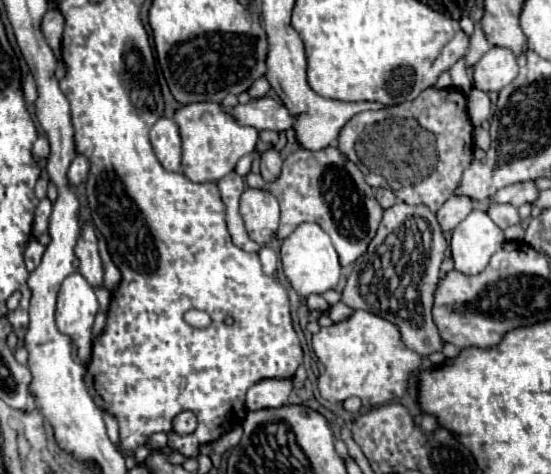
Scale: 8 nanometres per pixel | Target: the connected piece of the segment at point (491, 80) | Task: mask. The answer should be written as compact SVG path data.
M493 46L475 64L473 84L477 90L483 92L499 92L515 80L517 72L519 72L517 58L511 54L511 50Z

